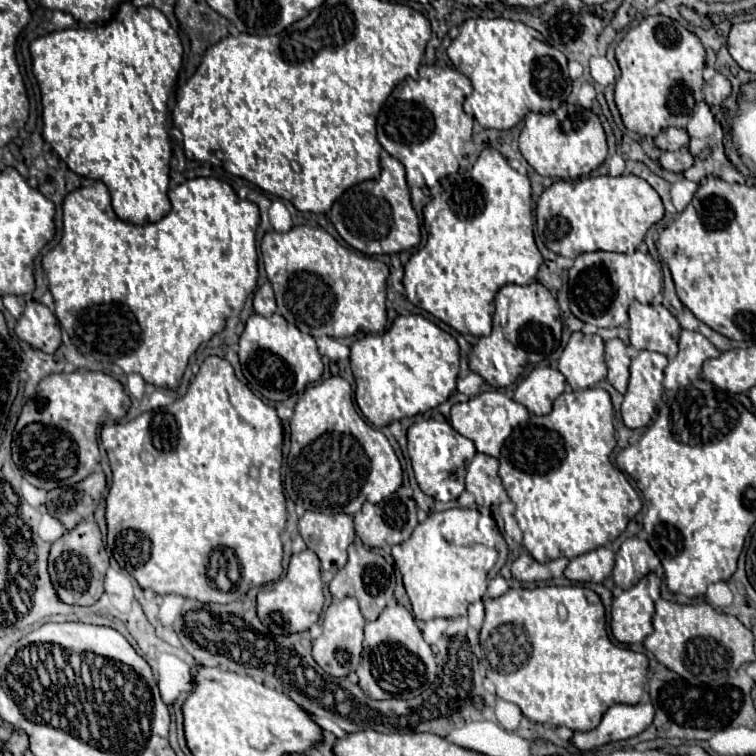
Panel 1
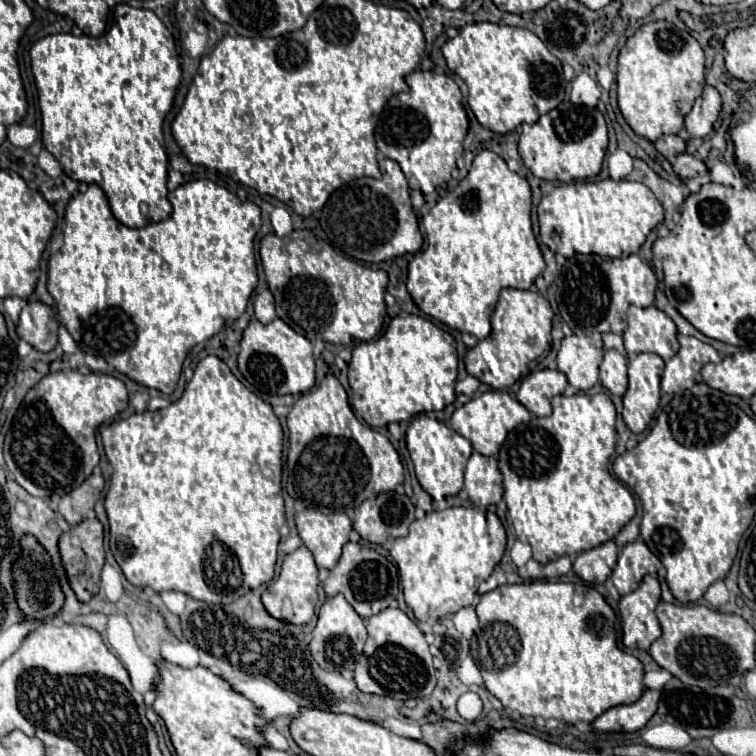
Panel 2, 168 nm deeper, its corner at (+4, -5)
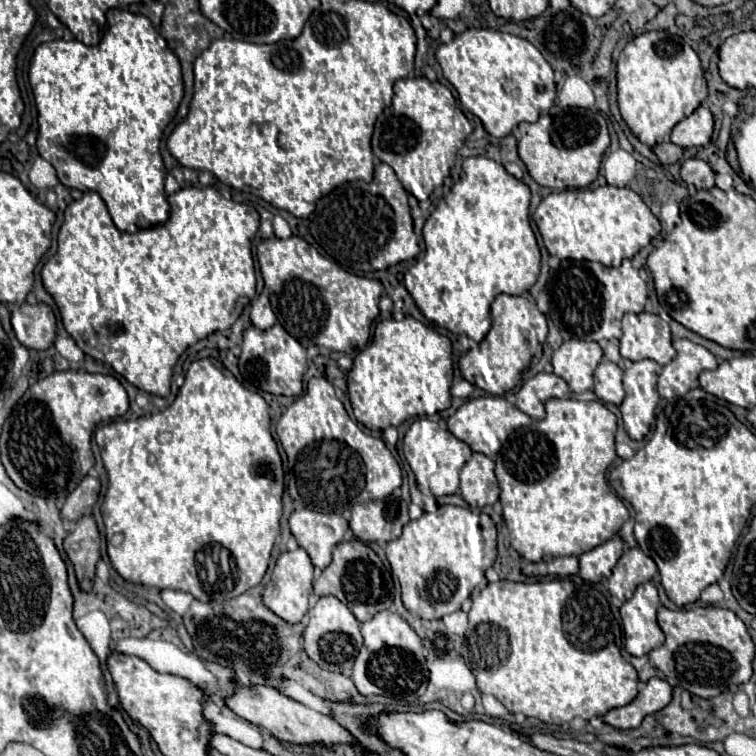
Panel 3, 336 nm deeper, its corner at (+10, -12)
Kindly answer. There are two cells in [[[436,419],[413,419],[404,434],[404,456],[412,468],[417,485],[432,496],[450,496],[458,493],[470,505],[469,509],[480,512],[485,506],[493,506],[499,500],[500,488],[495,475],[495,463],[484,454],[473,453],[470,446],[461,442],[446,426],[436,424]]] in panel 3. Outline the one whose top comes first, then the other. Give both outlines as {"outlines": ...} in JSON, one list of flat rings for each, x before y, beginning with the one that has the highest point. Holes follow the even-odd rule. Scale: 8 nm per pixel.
{"outlines":[[[425,417,413,419,404,434,404,456,412,468,417,485,432,496,450,496,459,491,459,473,473,452,465,442,461,442,446,426,436,424,436,419]],[[472,454,462,466,459,480,458,494,470,505,469,509,480,512,485,506,493,506,499,500,495,463,484,454]]]}

